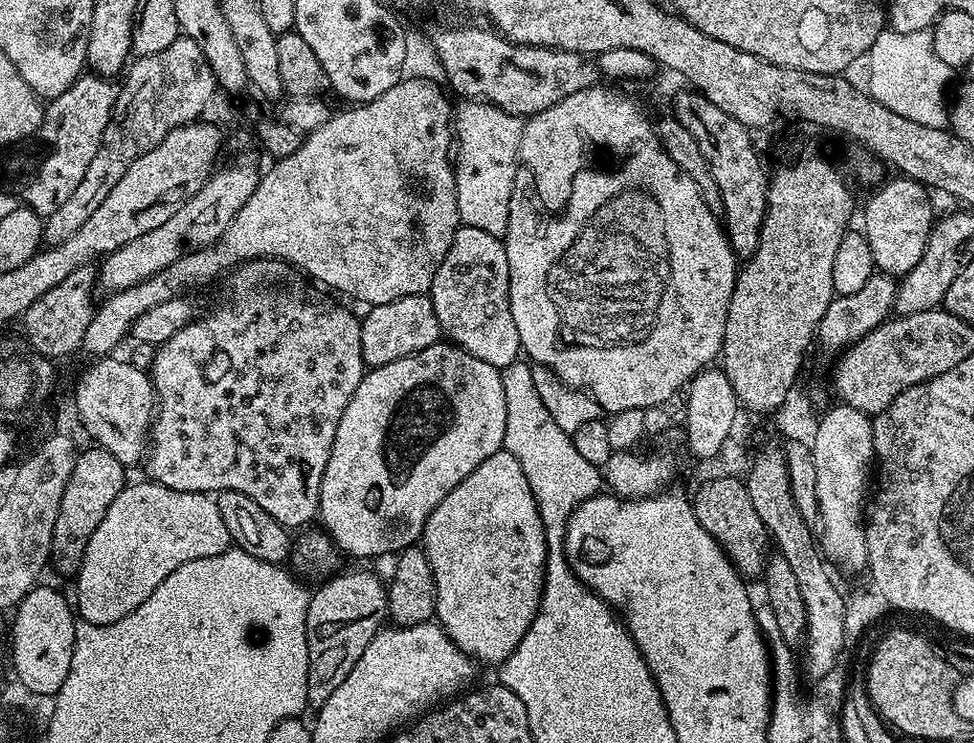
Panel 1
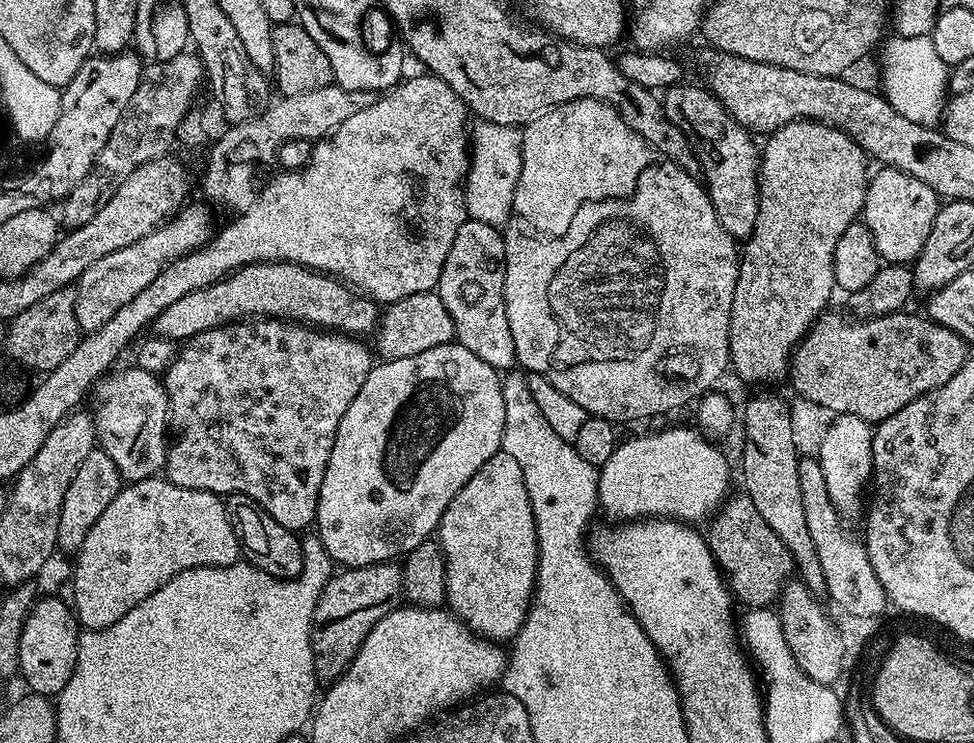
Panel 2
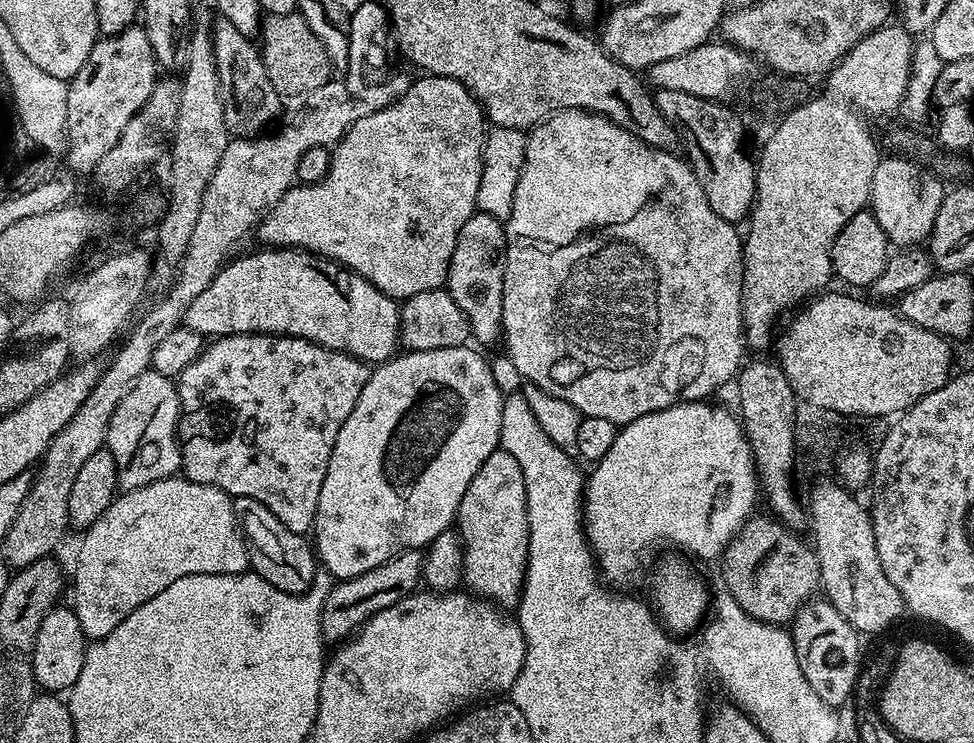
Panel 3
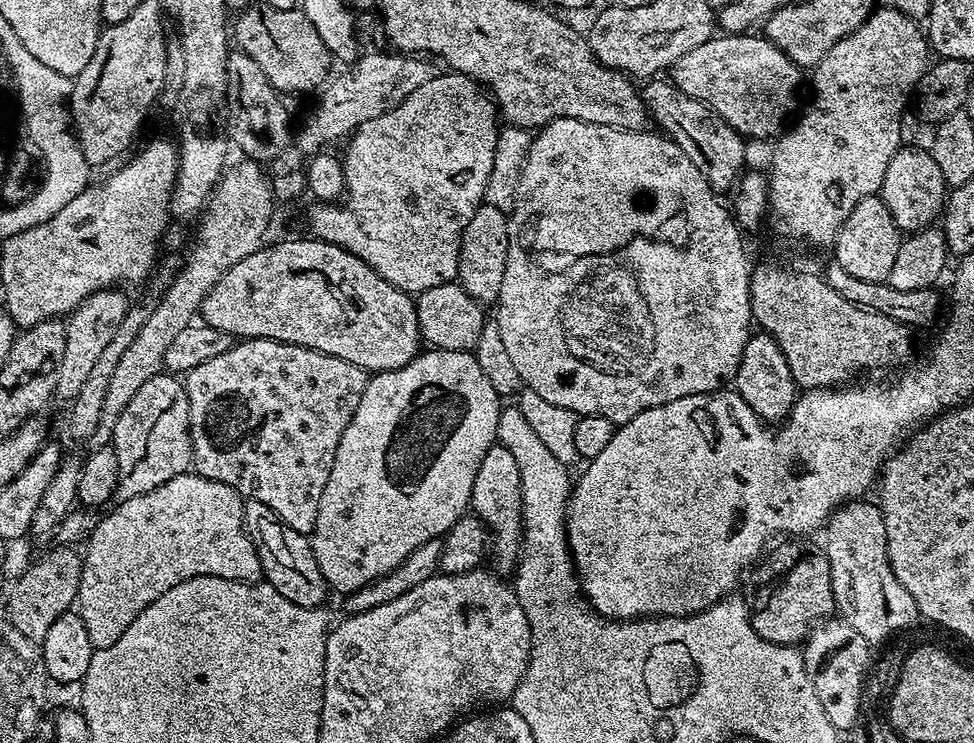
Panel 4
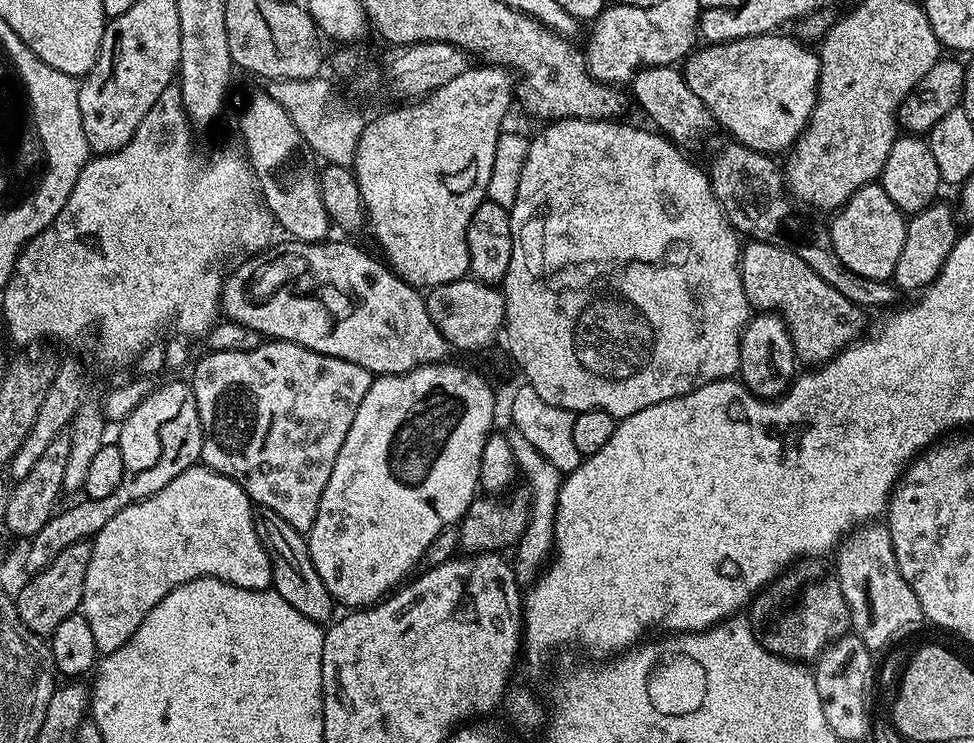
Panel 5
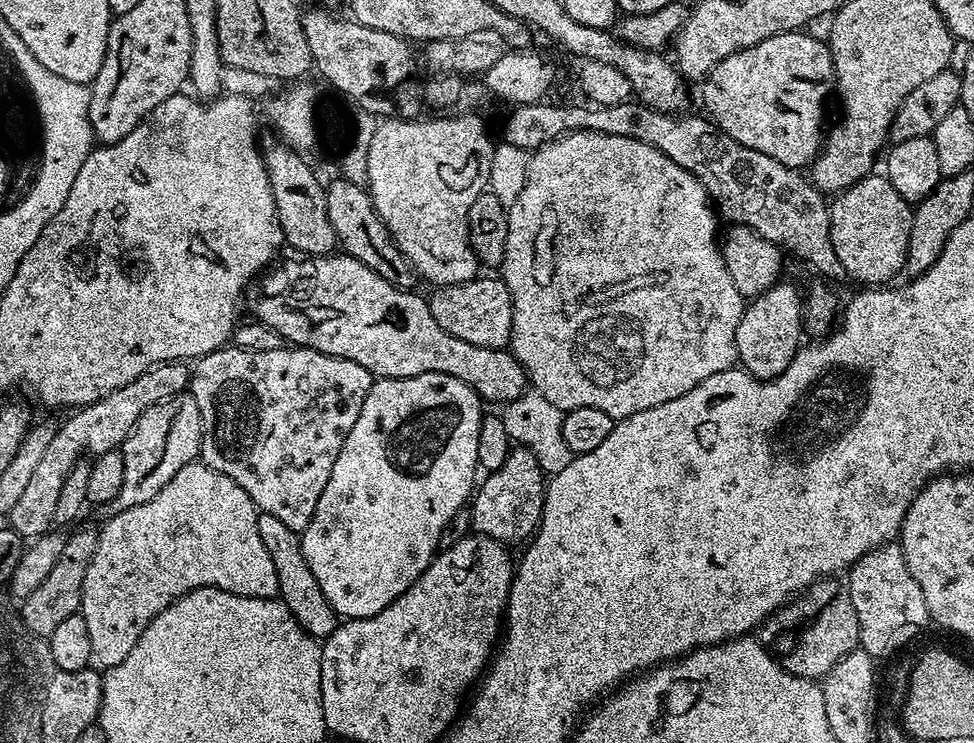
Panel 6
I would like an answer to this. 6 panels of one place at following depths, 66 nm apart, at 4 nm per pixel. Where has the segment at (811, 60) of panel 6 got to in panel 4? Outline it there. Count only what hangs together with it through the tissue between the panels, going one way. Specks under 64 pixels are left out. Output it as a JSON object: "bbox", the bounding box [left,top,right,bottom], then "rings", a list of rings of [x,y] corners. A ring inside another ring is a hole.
{"bbox":[670,34,802,138],"rings":[[[714,34],[702,46],[694,46],[674,62],[670,69],[670,79],[678,90],[706,102],[726,122],[745,138],[751,136],[775,137],[785,127],[788,115],[793,115],[792,107],[796,104],[796,91],[800,88],[802,68],[796,65],[778,46],[771,43],[764,34]]]}

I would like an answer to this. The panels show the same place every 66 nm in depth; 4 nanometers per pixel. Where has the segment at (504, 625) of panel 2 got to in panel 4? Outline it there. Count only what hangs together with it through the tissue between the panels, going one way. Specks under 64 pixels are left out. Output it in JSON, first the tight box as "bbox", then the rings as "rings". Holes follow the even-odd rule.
{"bbox":[470,442,524,573],"rings":[[[499,442],[486,450],[486,458],[482,458],[482,466],[478,466],[470,508],[490,533],[490,556],[496,559],[495,567],[501,573],[511,573],[520,556],[520,537],[524,530],[522,474],[518,474],[518,462],[514,462],[514,454],[510,454],[510,450],[503,448]]]}

